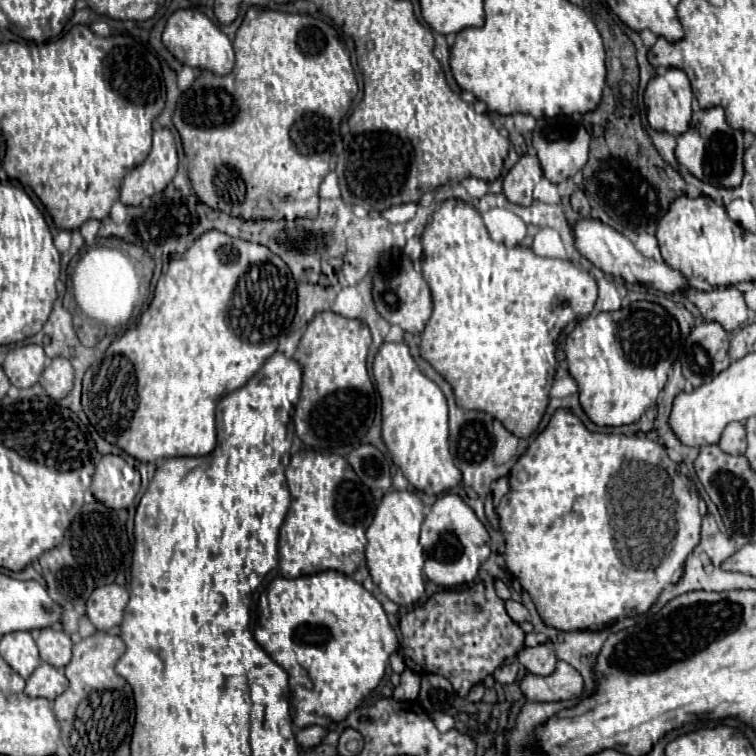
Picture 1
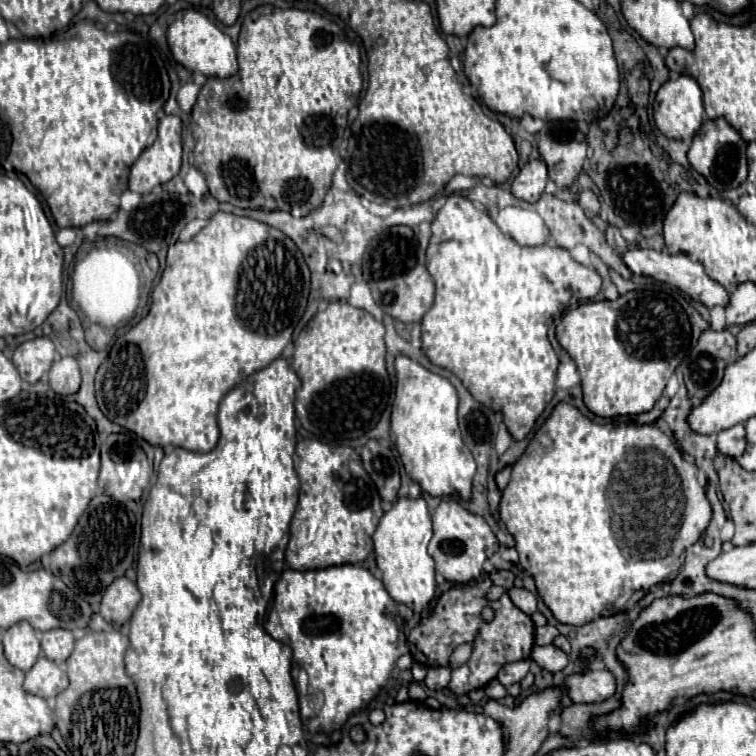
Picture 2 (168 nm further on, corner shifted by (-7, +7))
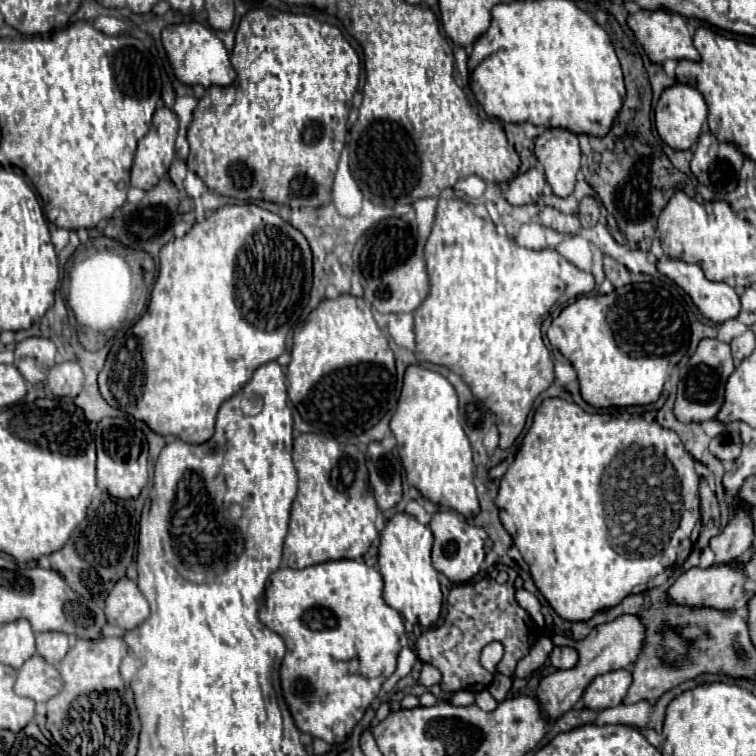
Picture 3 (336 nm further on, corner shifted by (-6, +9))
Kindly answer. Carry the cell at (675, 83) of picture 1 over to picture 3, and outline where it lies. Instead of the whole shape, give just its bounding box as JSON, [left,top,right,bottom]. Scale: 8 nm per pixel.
[655,84,707,150]

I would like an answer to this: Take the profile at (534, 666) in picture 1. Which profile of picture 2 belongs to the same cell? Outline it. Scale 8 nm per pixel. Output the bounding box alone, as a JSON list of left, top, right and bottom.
[530,644,568,672]

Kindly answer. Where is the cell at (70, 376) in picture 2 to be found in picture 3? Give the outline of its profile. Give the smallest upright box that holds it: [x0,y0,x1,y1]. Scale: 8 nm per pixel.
[47,362,83,398]

